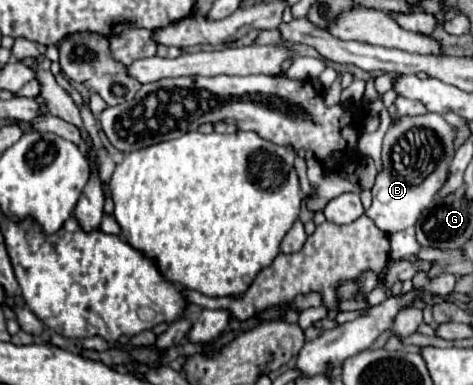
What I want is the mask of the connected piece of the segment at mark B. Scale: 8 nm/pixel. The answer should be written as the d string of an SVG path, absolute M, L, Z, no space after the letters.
M388 107L392 125L382 143L382 171L378 171L372 185L372 205L366 215L378 229L392 235L412 229L418 215L440 193L450 173L450 161L454 159L454 127L438 113L424 113L418 117L396 115L394 107Z

